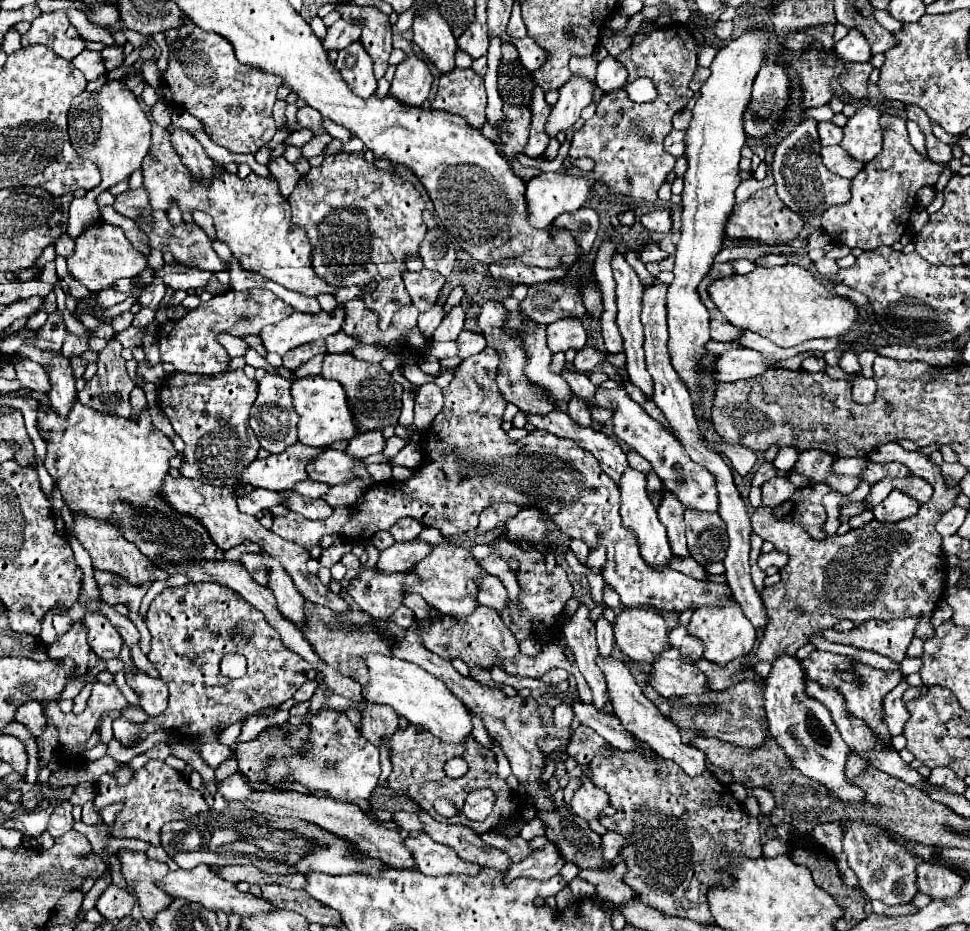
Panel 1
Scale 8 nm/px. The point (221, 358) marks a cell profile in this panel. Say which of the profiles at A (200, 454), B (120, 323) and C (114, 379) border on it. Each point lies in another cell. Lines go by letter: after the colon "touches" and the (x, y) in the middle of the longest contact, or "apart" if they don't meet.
A: touches (202, 373)
B: apart
C: apart

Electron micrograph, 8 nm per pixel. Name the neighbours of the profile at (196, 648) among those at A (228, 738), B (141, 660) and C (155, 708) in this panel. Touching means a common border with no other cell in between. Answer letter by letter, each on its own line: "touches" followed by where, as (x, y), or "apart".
A: touches (220, 741)
B: touches (154, 665)
C: touches (167, 700)

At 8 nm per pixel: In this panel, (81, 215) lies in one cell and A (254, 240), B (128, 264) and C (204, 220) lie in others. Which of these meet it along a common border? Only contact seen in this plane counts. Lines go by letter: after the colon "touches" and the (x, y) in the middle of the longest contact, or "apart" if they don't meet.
A: touches (149, 148)
B: touches (86, 227)
C: apart

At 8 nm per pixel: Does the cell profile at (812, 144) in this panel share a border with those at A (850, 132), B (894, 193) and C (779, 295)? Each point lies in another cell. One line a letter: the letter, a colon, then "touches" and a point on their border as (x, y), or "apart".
A: apart
B: touches (841, 203)
C: apart

